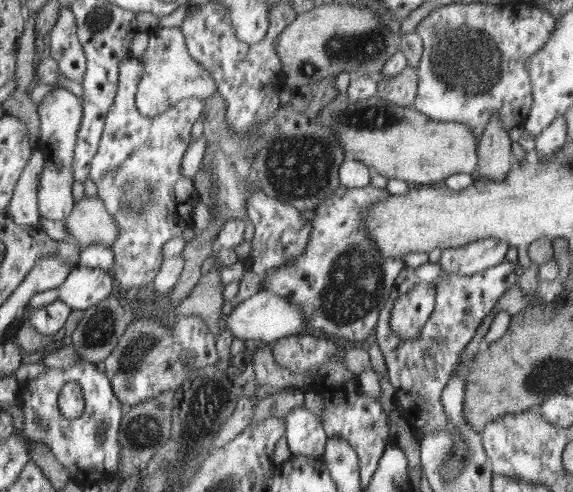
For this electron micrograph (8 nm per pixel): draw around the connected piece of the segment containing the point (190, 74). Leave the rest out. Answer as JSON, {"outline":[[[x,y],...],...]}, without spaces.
{"outline":[[[159,25],[151,28],[147,34],[148,46],[141,61],[144,63],[145,71],[139,83],[138,94],[135,96],[135,104],[140,114],[154,118],[164,114],[166,110],[173,108],[187,97],[206,99],[212,94],[219,93],[219,87],[216,86],[212,73],[192,57],[181,28]]]}

